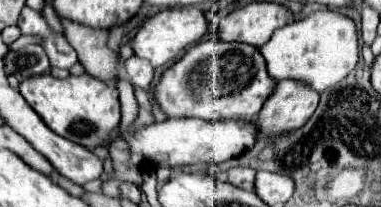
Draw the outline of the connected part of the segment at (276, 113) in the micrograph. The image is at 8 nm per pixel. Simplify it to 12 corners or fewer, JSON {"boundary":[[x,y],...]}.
{"boundary":[[279,81],[255,119],[259,137],[299,129],[319,93]]}

